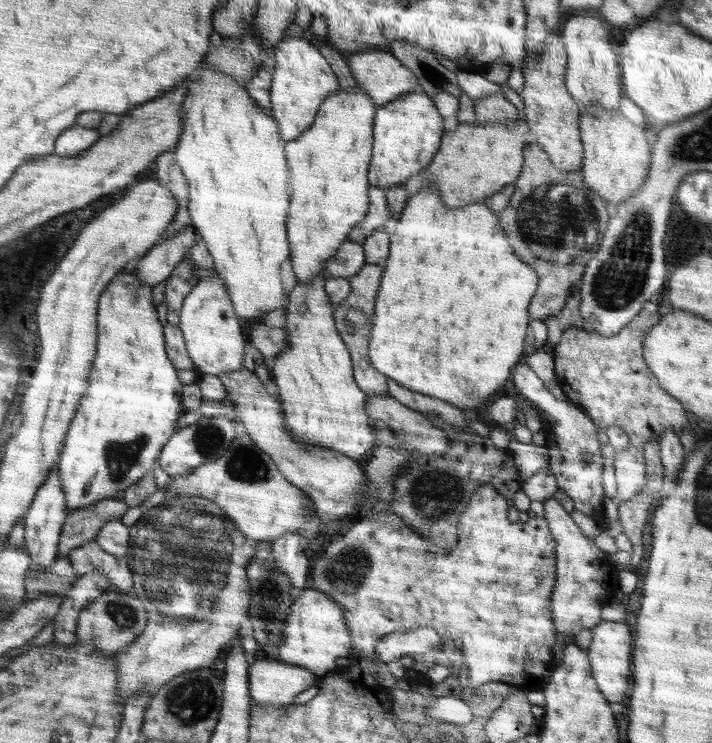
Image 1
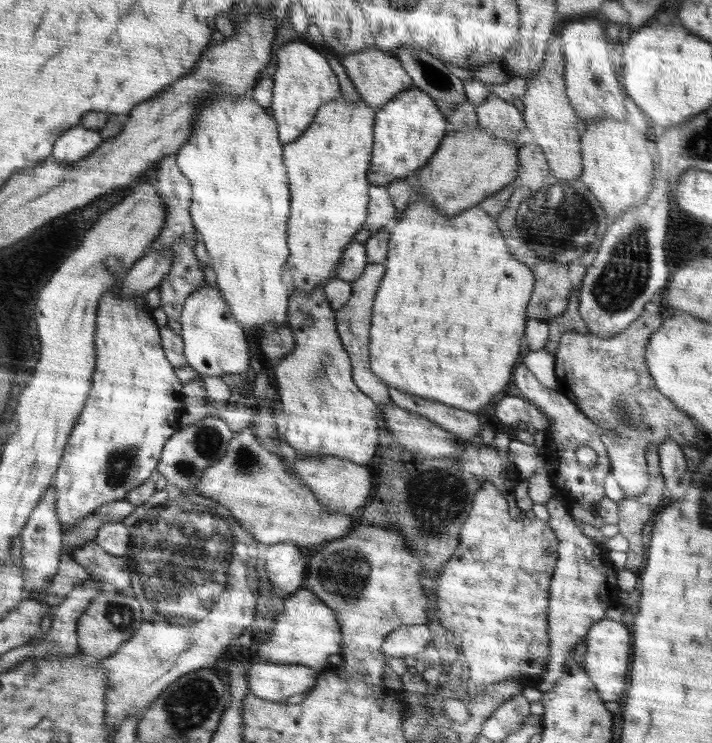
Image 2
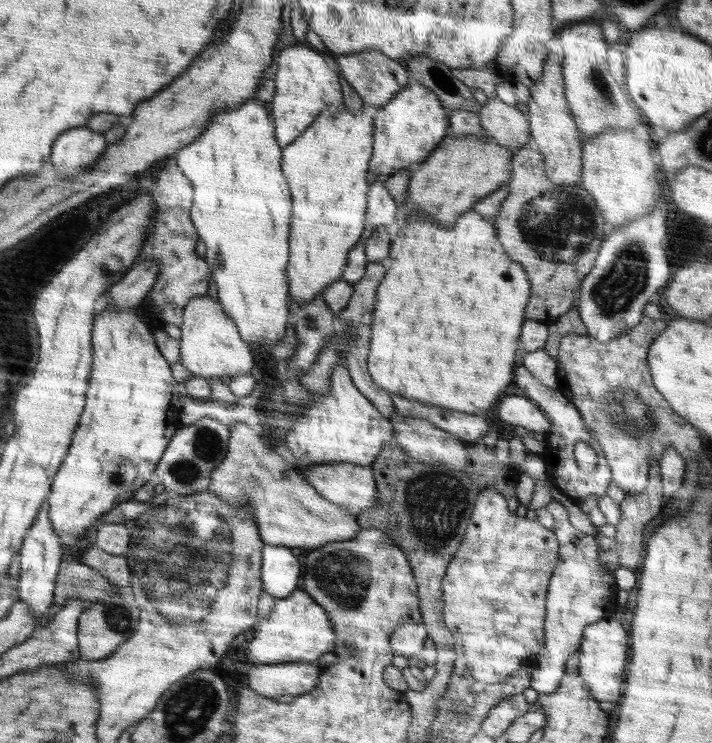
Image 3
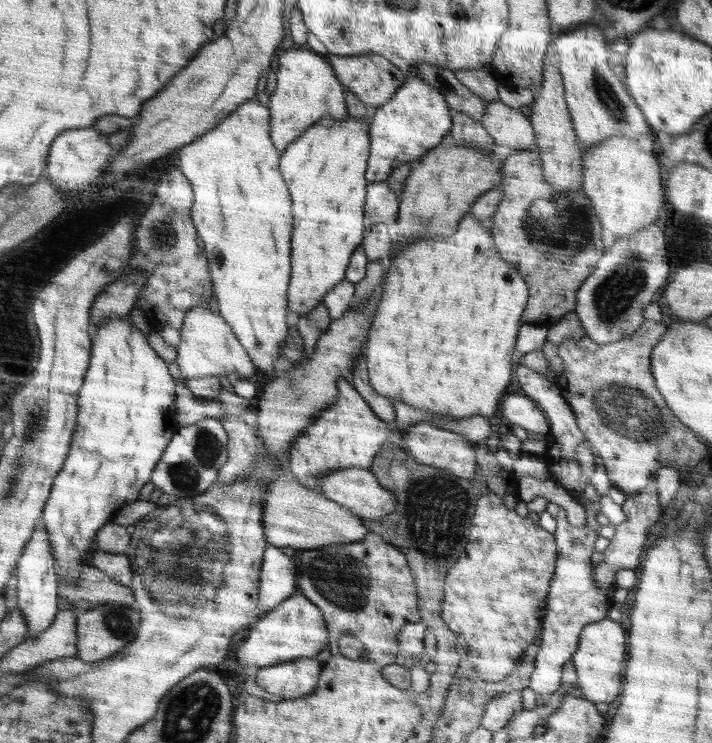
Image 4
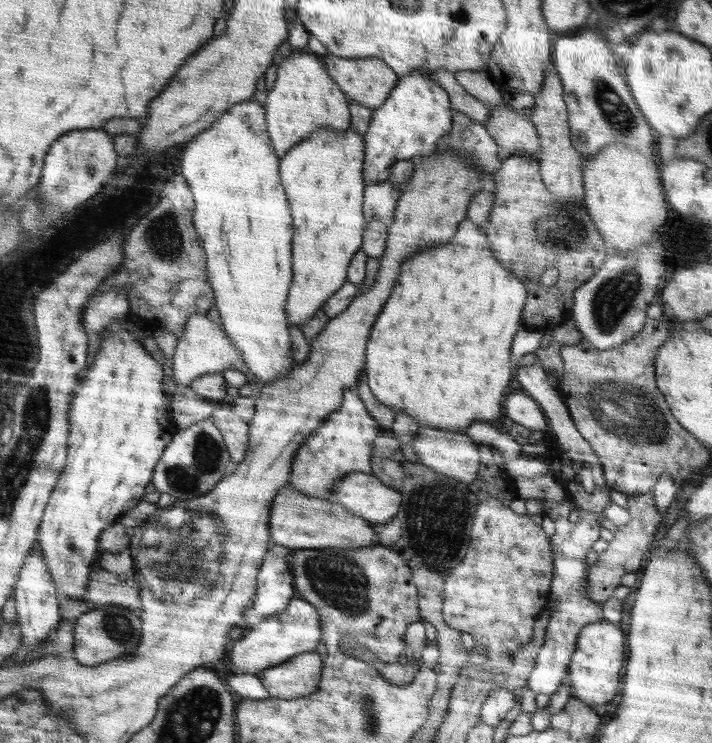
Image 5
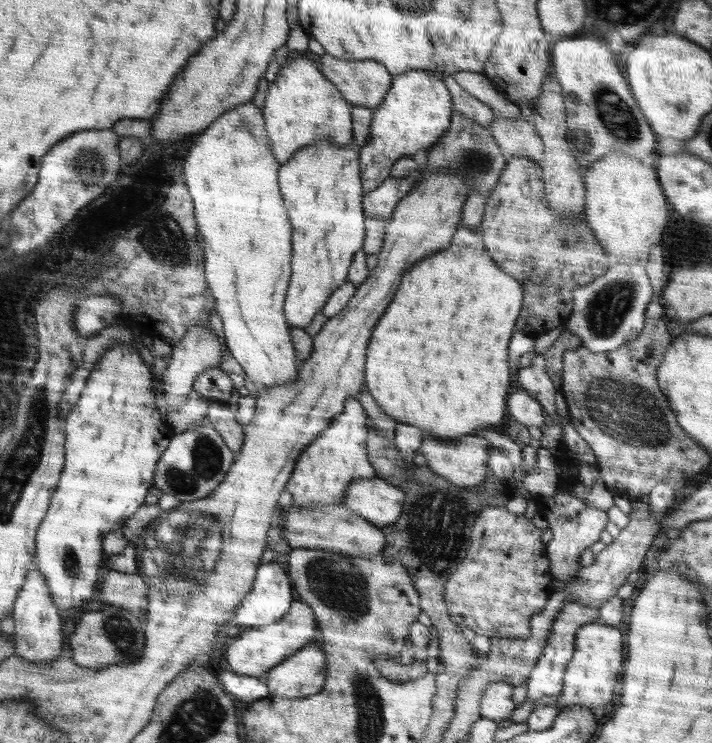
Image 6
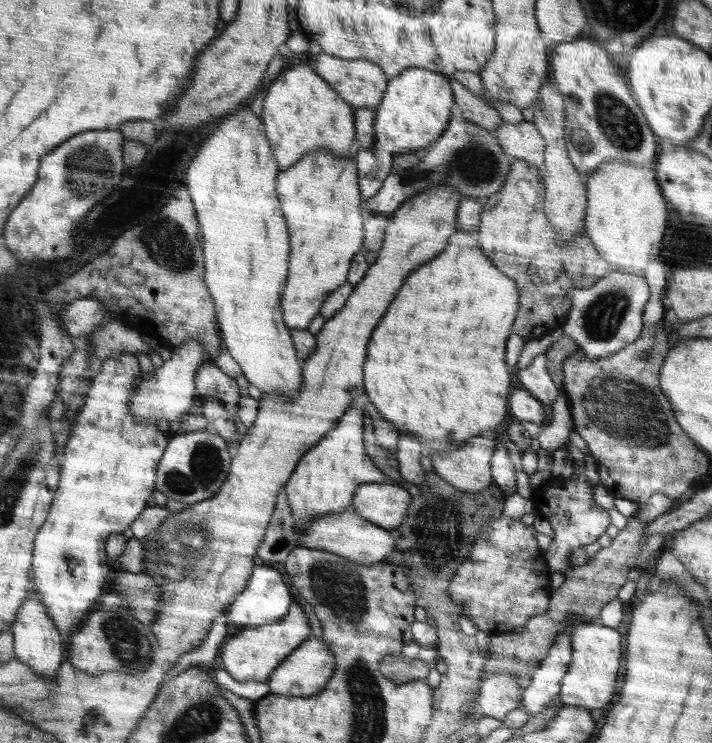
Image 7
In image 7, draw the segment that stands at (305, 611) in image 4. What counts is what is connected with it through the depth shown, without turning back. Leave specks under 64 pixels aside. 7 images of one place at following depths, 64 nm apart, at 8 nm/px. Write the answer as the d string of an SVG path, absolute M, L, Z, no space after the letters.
M295 602L289 608L288 614L274 624L257 627L240 628L227 638L222 650L222 664L224 670L236 682L262 682L267 684L272 672L287 656L308 638L311 633L310 622L302 606Z

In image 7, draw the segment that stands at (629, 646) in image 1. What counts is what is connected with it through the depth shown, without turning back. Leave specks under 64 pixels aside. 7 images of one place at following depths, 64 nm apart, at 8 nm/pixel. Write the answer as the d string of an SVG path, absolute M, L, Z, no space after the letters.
M579 623L572 629L572 660L562 677L560 706L572 705L586 709L602 708L614 694L616 676L622 658L622 636L614 628L598 623Z

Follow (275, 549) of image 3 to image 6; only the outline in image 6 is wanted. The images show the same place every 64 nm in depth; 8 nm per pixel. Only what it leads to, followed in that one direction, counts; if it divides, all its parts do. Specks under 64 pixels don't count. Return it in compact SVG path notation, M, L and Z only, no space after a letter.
M272 560L258 565L254 583L251 592L244 595L244 599L240 605L236 607L230 624L238 624L242 626L260 627L266 624L272 624L276 620L280 620L286 612L288 612L291 604L297 599L293 589L291 588L285 564L281 560Z

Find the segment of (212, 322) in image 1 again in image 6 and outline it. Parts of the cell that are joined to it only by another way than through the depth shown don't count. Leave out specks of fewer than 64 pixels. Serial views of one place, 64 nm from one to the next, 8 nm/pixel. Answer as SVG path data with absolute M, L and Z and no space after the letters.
M202 324L192 326L186 332L186 336L181 338L178 344L174 345L166 370L164 370L162 376L158 376L156 398L158 398L159 412L163 411L163 409L167 410L167 408L178 410L180 406L184 406L188 402L188 394L193 390L196 377L206 371L206 369L220 368L220 359L222 359L224 351L226 353L228 348L226 344L219 342L214 330L208 330Z

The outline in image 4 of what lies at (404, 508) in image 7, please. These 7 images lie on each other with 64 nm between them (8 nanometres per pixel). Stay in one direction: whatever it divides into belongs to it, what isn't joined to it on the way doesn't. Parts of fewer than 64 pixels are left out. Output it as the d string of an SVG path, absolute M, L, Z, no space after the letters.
M348 468L340 471L332 471L331 474L321 477L315 488L328 500L332 500L348 508L355 516L368 521L384 519L397 506L395 496L378 483L378 480L372 475L370 470Z

